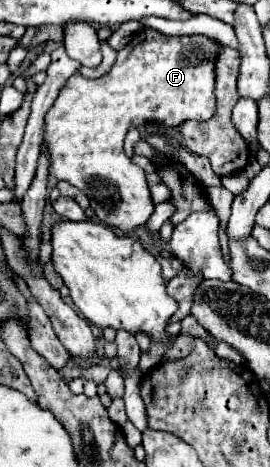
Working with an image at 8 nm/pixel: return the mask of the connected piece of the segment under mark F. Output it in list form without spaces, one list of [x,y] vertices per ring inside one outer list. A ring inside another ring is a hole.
[[[150,27],[134,35],[134,39],[118,51],[116,63],[100,79],[86,79],[80,73],[74,73],[72,79],[60,89],[56,103],[48,109],[44,117],[44,139],[40,151],[48,157],[48,175],[58,181],[68,181],[90,199],[90,207],[96,211],[98,219],[110,227],[118,227],[124,233],[130,233],[136,227],[142,227],[154,211],[150,199],[150,189],[144,177],[144,171],[134,165],[124,153],[124,137],[128,125],[142,123],[162,123],[162,125],[180,125],[188,119],[206,121],[214,115],[214,61],[218,43],[210,41],[204,35],[186,35],[186,37],[168,37]]]

